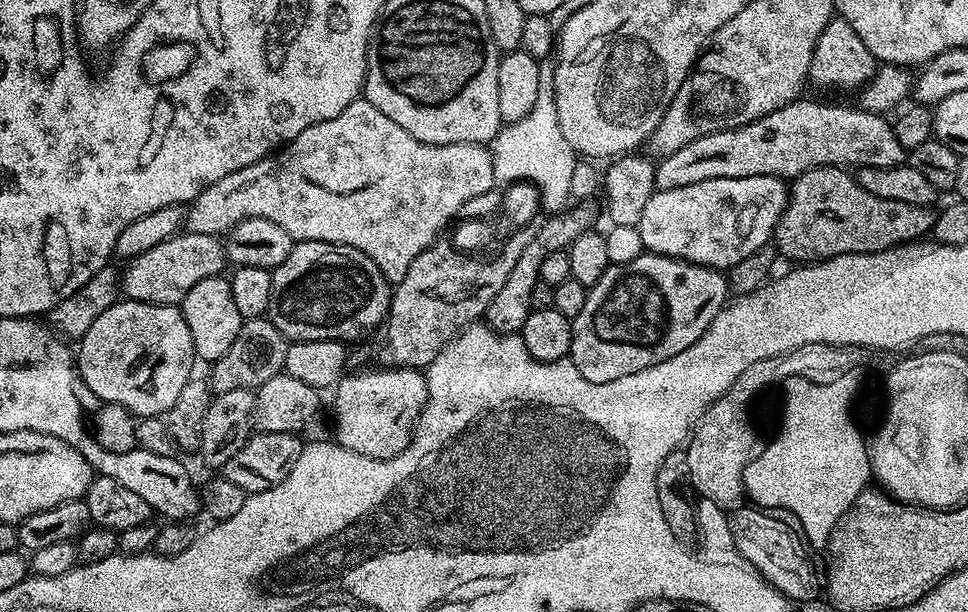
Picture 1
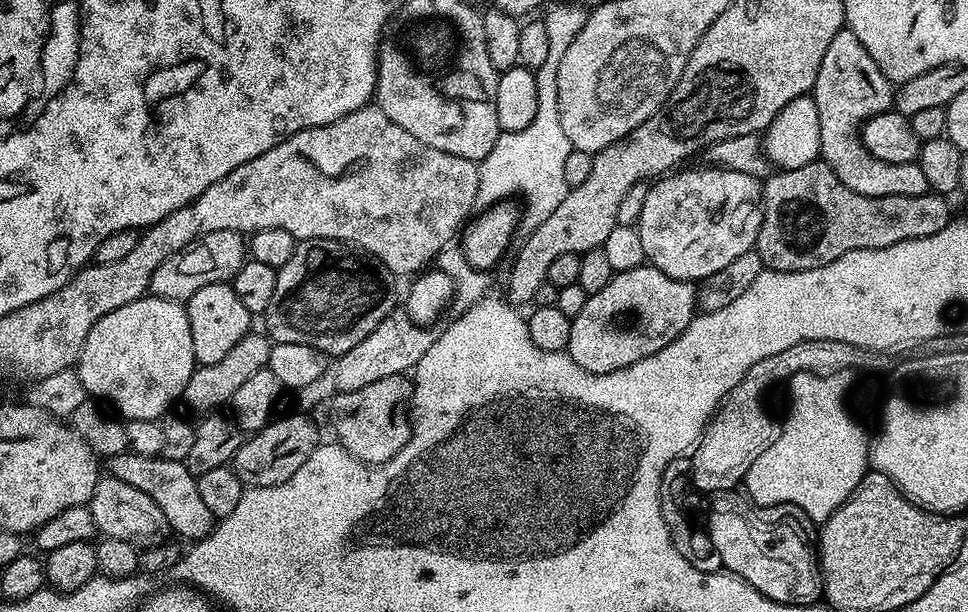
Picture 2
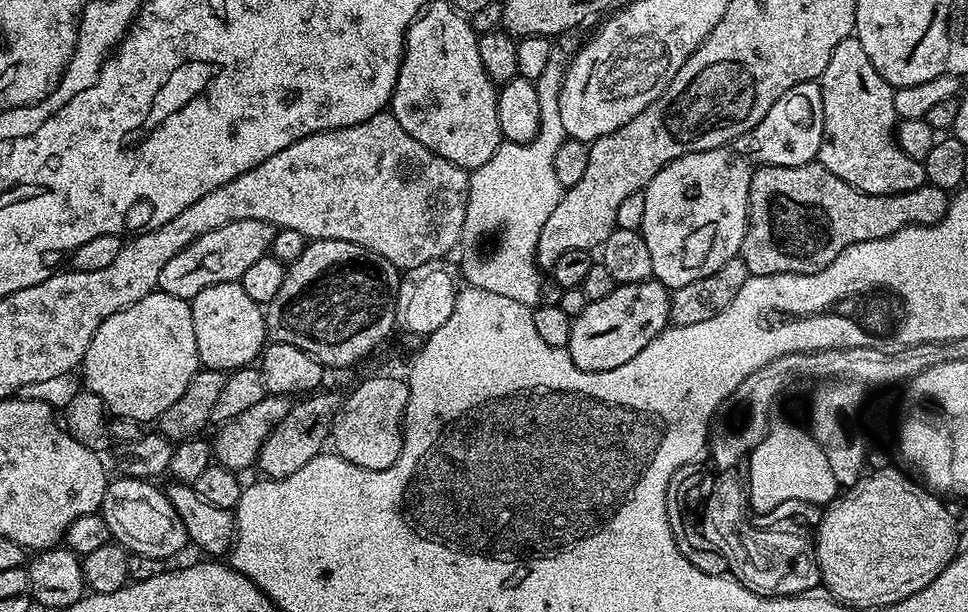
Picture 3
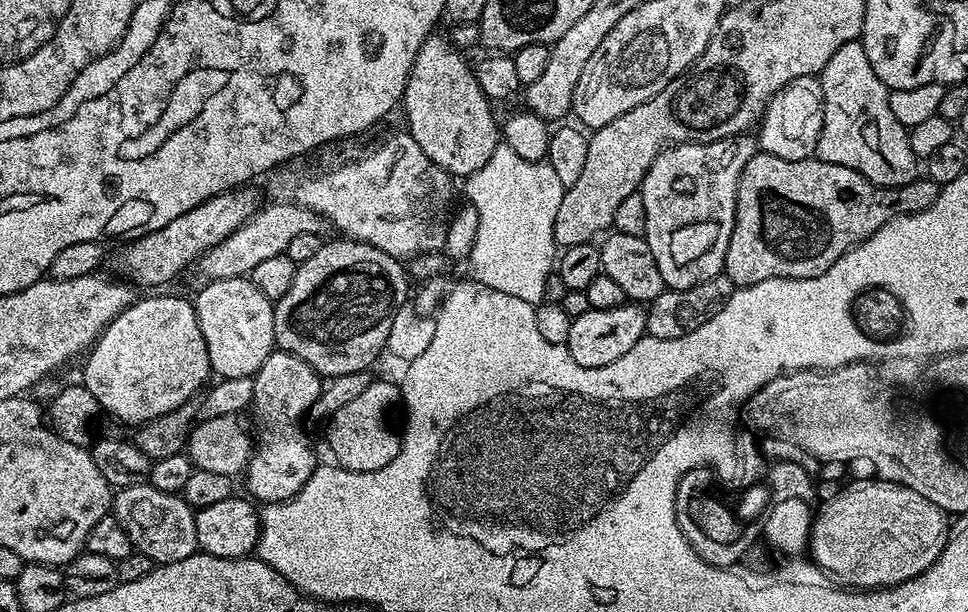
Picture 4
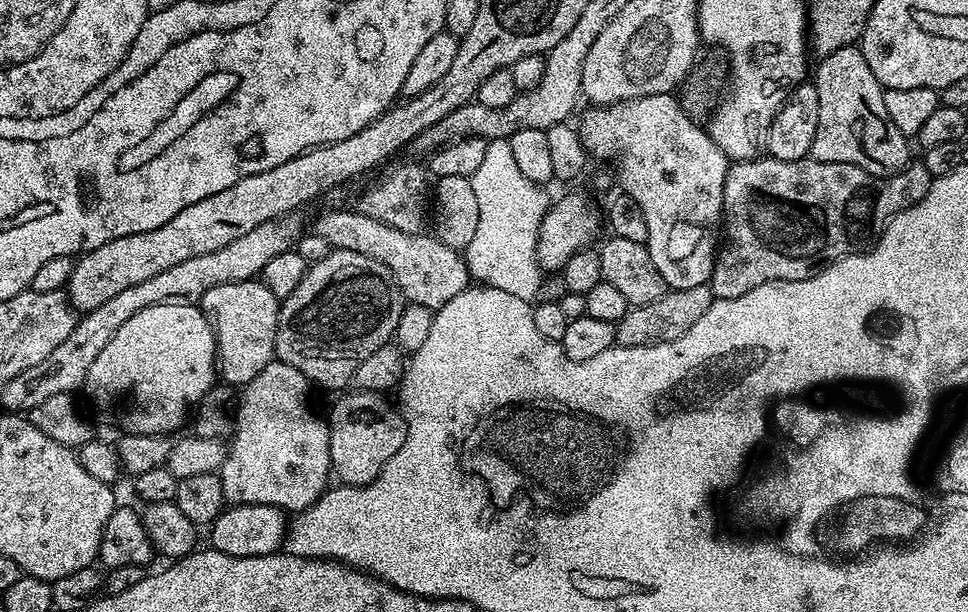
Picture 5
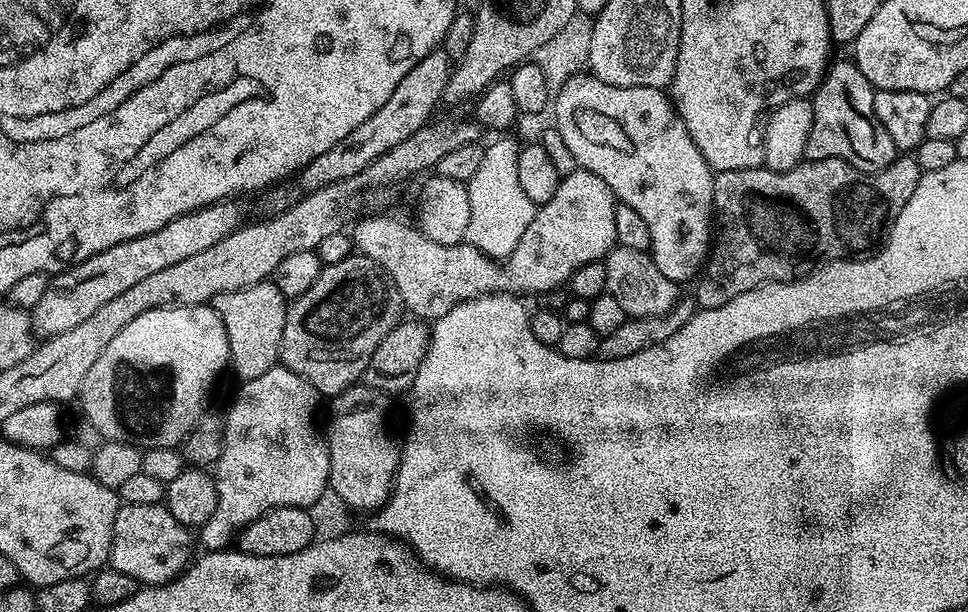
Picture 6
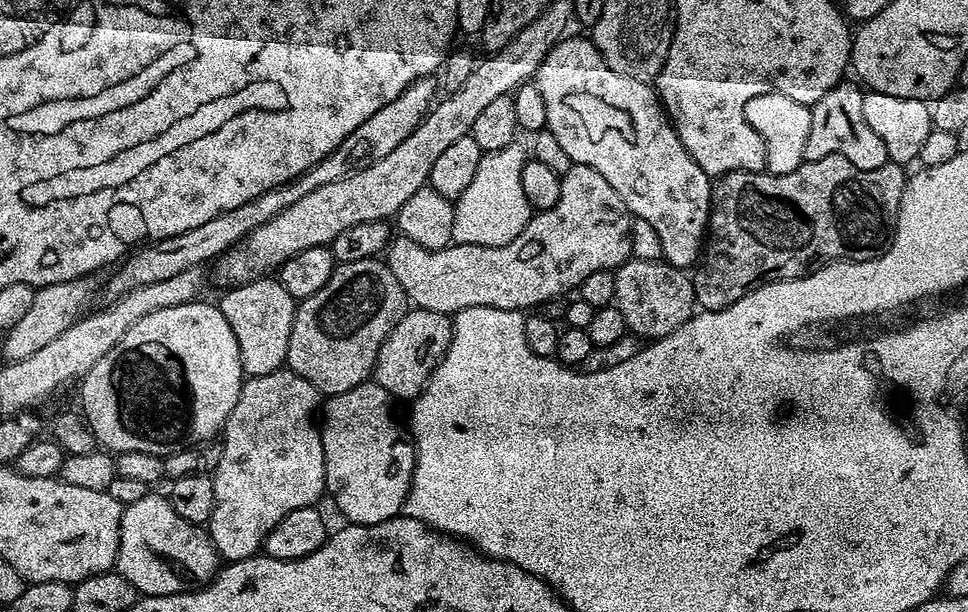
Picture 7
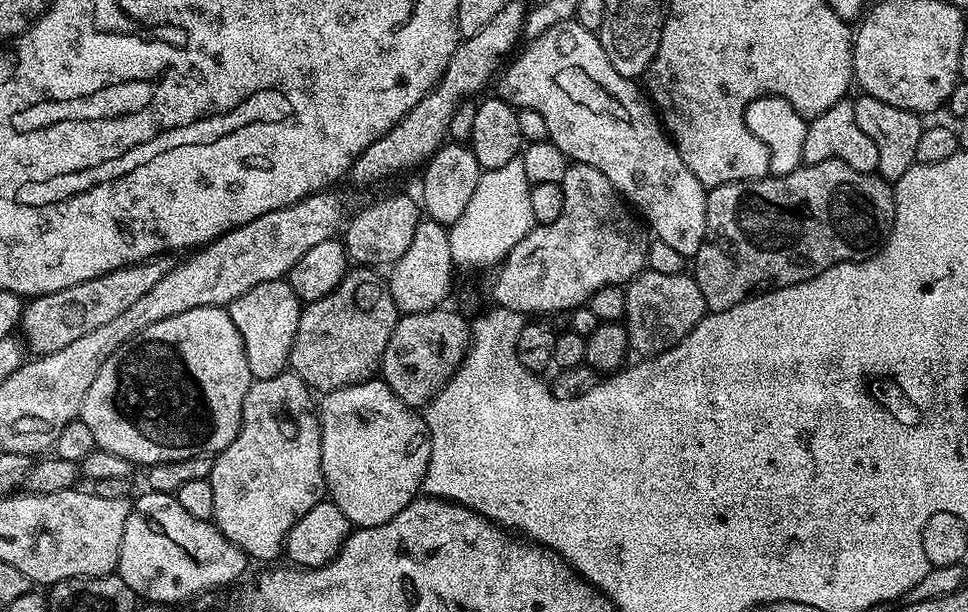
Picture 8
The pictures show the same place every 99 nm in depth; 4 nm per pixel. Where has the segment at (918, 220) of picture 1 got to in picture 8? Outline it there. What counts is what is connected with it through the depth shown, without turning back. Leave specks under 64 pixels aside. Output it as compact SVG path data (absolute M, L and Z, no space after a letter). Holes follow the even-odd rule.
M827 160L794 169L785 176L735 180L707 189L708 230L696 251L694 275L708 312L725 312L761 292L801 284L827 268L868 260L882 251L896 226L894 188L880 175L859 172L841 160Z

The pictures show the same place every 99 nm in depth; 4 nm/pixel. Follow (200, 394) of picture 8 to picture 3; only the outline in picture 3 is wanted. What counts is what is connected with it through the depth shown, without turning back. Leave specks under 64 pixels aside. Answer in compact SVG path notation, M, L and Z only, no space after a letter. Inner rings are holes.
M157 290L98 326L84 355L83 387L98 394L112 416L156 422L201 368L191 303Z

